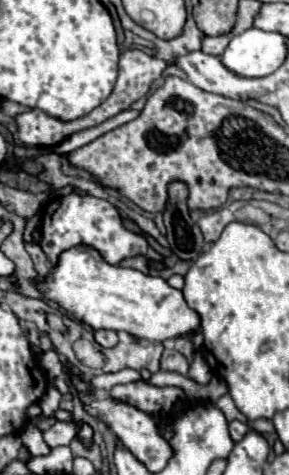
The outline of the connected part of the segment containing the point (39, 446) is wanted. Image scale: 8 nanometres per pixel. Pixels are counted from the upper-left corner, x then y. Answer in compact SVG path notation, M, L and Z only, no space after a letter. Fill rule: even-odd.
M28 423L28 429L24 429L24 431L20 433L20 437L22 437L24 449L26 449L30 455L36 457L36 455L48 455L48 453L50 453L50 447L44 443L42 433L38 431L36 425Z

